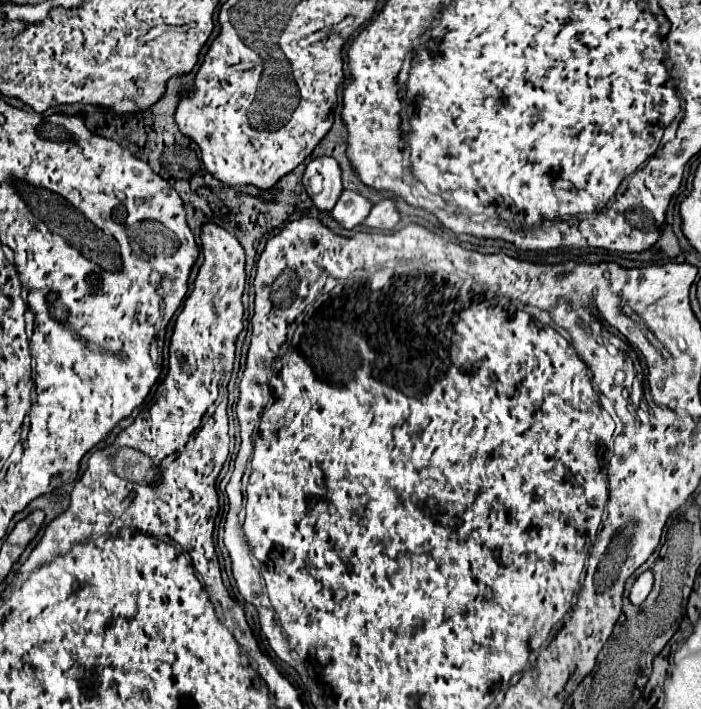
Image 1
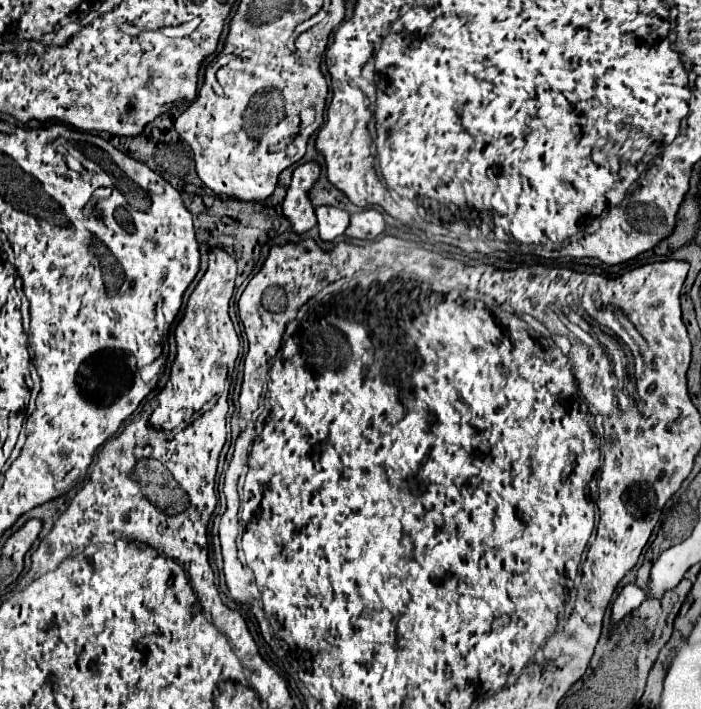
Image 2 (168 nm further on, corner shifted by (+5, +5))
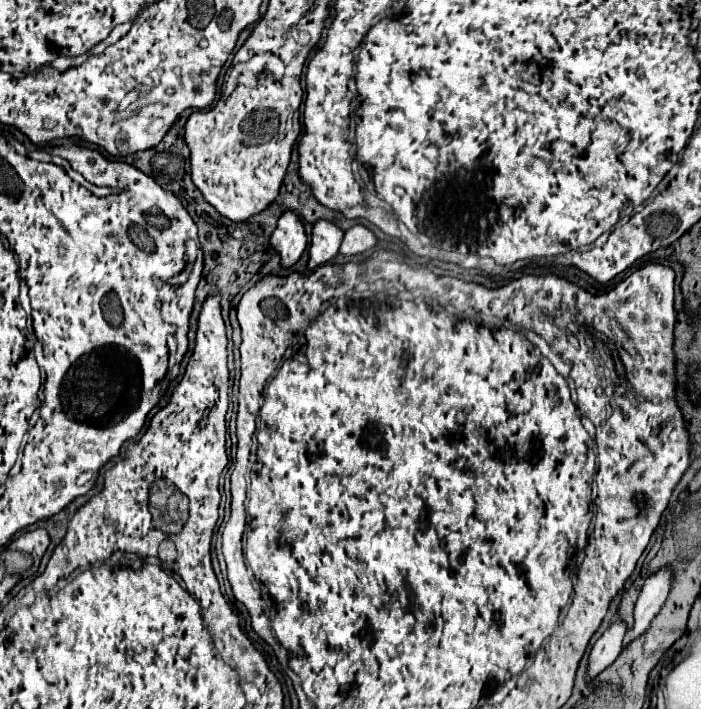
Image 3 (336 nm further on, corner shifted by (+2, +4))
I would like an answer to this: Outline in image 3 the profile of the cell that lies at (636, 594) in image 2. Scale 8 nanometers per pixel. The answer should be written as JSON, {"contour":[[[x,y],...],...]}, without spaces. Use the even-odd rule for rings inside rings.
{"contour":[[[614,621],[606,633],[594,643],[588,655],[588,675],[586,681],[594,681],[604,669],[608,669],[622,651],[622,639],[626,633],[626,625],[622,621]]]}

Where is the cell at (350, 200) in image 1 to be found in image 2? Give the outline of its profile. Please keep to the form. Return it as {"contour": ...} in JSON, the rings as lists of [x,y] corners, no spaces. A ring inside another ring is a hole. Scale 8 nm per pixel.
{"contour":[[[319,206],[317,210],[317,228],[319,228],[319,236],[323,240],[335,240],[337,236],[341,236],[347,226],[349,226],[349,212],[335,208],[335,206]]]}

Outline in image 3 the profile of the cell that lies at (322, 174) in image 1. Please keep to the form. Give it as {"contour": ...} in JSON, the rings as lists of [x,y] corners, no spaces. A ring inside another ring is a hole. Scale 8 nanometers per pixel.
{"contour":[[[286,211],[270,237],[270,247],[280,255],[280,265],[292,267],[304,253],[306,245],[306,233],[300,219],[292,211]]]}

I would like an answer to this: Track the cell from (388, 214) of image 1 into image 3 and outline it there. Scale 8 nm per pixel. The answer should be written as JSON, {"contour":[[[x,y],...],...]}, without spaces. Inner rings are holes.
{"contour":[[[354,225],[344,233],[344,241],[340,245],[340,255],[360,255],[366,249],[372,249],[376,245],[376,237],[370,229],[364,225]]]}

